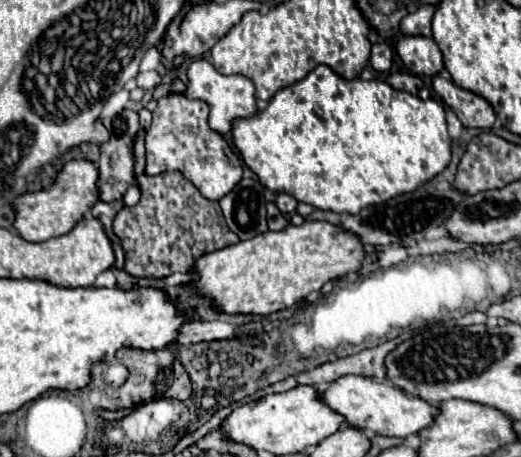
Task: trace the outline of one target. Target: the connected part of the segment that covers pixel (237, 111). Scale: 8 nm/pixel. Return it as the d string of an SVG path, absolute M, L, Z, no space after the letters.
M194 60L188 66L188 88L186 88L188 98L198 98L210 104L210 128L220 132L224 138L230 138L232 134L232 124L238 118L248 118L256 114L256 96L254 96L254 84L240 74L234 76L224 76L220 74L208 60Z

